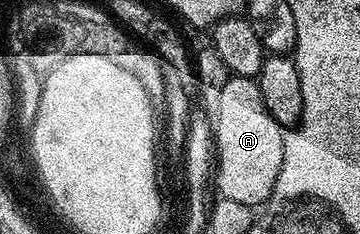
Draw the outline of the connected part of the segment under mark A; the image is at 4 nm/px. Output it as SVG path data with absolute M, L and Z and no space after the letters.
M231 75L220 93L220 106L212 113L212 125L220 196L251 206L265 205L282 169L284 129L268 114L268 106L264 106L251 77Z

